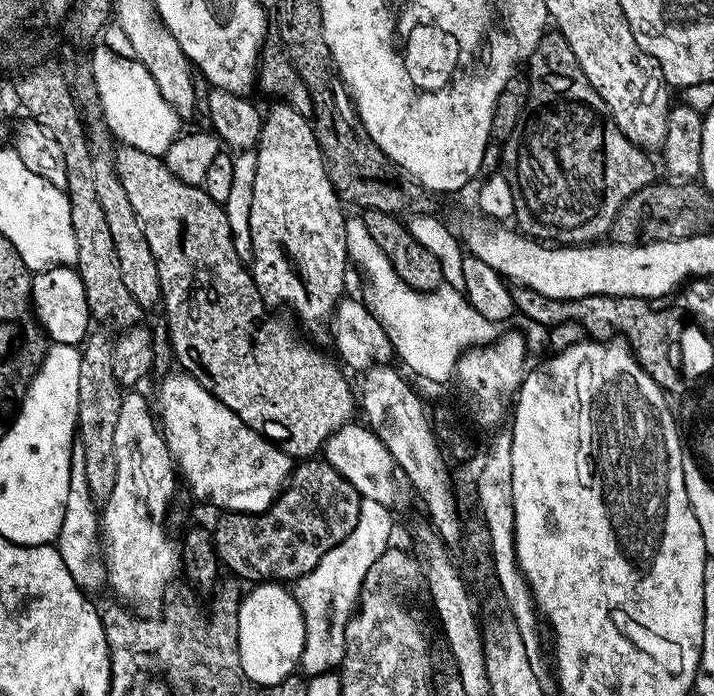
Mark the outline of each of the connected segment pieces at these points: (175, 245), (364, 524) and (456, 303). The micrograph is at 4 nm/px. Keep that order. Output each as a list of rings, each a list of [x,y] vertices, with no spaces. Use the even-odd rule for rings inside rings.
[[[125,146],[125,148],[117,147],[115,153],[116,173],[122,182],[122,186],[126,190],[126,199],[130,202],[130,206],[134,206],[134,214],[139,218],[141,224],[144,225],[146,242],[150,246],[150,252],[154,254],[156,265],[158,266],[160,298],[162,301],[162,309],[164,308],[164,316],[168,319],[168,321],[166,321],[168,341],[172,343],[172,355],[175,363],[177,365],[180,363],[181,366],[184,367],[181,369],[183,369],[187,375],[195,378],[214,398],[218,398],[218,402],[222,402],[222,406],[234,410],[234,414],[238,414],[238,418],[242,418],[242,422],[246,422],[248,428],[254,429],[260,436],[265,436],[265,438],[272,441],[277,448],[280,448],[288,456],[293,458],[315,457],[317,453],[323,449],[324,443],[327,442],[339,428],[353,423],[355,416],[352,415],[354,415],[355,412],[357,415],[358,400],[354,392],[352,396],[352,388],[348,385],[347,378],[344,377],[345,369],[341,367],[335,359],[332,361],[326,353],[319,352],[314,345],[307,344],[304,340],[299,340],[299,338],[292,333],[291,326],[288,325],[286,321],[279,320],[276,314],[270,311],[268,305],[265,304],[262,297],[258,294],[256,283],[252,280],[249,265],[240,259],[238,250],[234,250],[234,238],[230,234],[230,222],[224,213],[223,204],[214,202],[214,198],[210,198],[210,194],[206,194],[203,187],[187,184],[179,180],[179,178],[168,169],[167,163],[159,156],[151,156],[131,146]]]
[[[361,499],[358,522],[354,530],[338,546],[324,555],[322,562],[300,580],[295,581],[294,595],[300,604],[304,619],[304,649],[300,655],[299,667],[309,677],[339,669],[346,654],[346,626],[352,620],[360,602],[362,582],[366,573],[378,558],[393,543],[392,516],[389,505],[373,500]]]
[[[349,215],[345,219],[346,226],[346,246],[348,254],[353,265],[356,264],[364,271],[364,276],[368,279],[368,292],[366,296],[367,303],[370,305],[374,315],[380,319],[380,325],[388,331],[388,337],[392,339],[392,351],[400,360],[413,372],[416,376],[421,376],[424,380],[433,380],[436,384],[444,384],[453,379],[456,375],[456,363],[461,356],[468,351],[469,348],[483,346],[493,339],[496,330],[495,321],[490,318],[482,318],[482,314],[478,314],[478,310],[474,310],[474,306],[470,306],[467,296],[463,291],[441,286],[432,292],[419,292],[410,286],[406,286],[406,282],[402,282],[402,278],[398,278],[398,274],[394,270],[394,266],[390,266],[390,258],[386,258],[386,254],[382,254],[382,250],[378,250],[378,242],[374,242],[374,238],[370,238],[363,219],[359,215]]]

